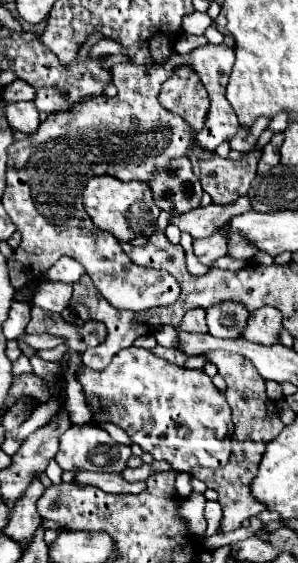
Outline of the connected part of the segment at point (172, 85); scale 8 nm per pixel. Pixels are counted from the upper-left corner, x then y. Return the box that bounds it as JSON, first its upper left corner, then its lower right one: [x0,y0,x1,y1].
[160,66,208,132]

